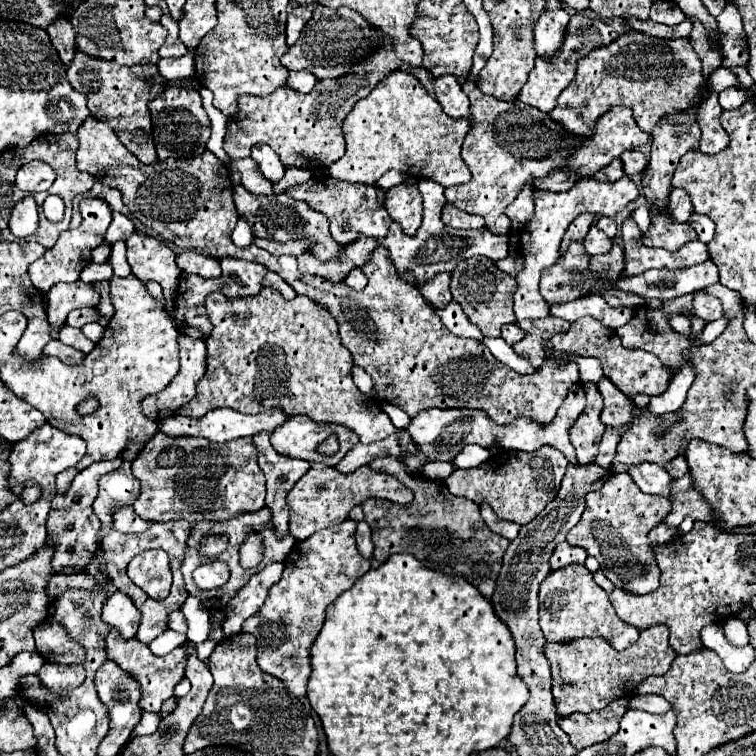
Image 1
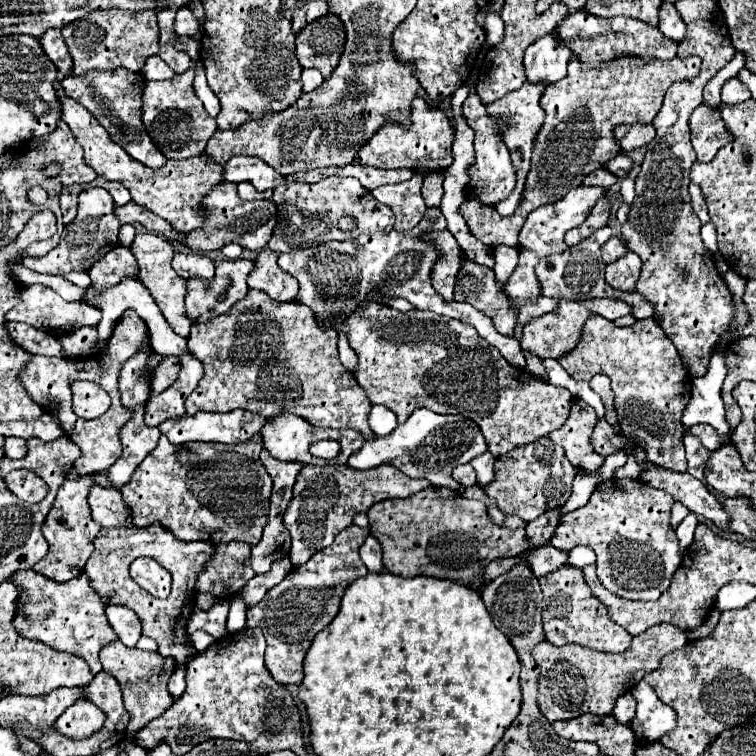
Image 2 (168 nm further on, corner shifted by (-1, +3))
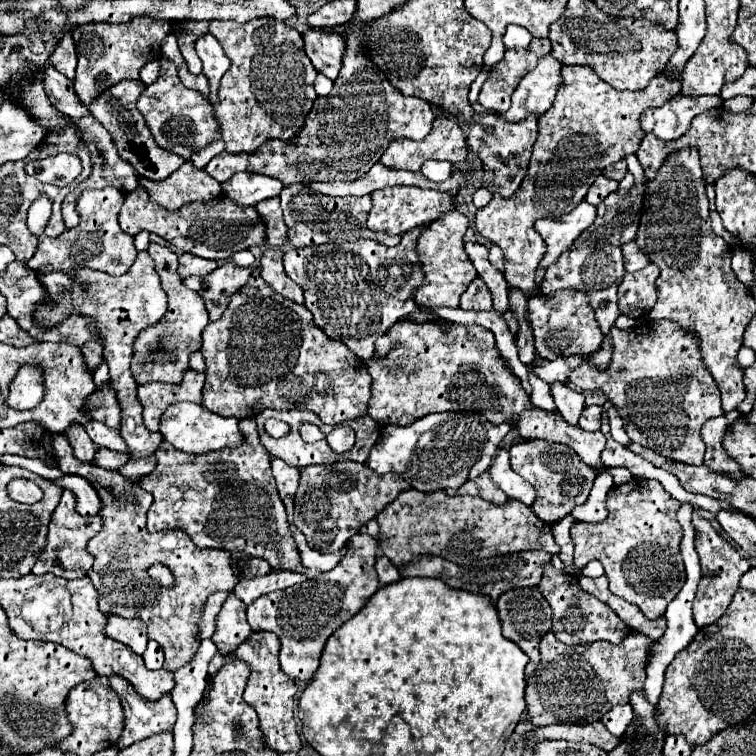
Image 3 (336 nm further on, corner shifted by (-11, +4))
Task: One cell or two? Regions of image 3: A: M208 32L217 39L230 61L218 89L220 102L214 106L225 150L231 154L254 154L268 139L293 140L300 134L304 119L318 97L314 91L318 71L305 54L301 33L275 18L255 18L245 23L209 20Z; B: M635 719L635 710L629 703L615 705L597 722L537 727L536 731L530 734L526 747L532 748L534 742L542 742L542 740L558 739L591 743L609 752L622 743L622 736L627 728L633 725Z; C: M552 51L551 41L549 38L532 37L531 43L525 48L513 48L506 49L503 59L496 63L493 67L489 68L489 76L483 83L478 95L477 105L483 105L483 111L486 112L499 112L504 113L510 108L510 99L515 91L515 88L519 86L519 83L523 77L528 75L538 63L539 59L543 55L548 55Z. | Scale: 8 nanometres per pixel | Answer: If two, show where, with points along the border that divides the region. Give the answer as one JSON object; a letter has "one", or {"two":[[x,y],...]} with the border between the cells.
{"A":"one","B":{"two":[[601,720],[603,725],[612,734],[621,737]]},"C":"one"}

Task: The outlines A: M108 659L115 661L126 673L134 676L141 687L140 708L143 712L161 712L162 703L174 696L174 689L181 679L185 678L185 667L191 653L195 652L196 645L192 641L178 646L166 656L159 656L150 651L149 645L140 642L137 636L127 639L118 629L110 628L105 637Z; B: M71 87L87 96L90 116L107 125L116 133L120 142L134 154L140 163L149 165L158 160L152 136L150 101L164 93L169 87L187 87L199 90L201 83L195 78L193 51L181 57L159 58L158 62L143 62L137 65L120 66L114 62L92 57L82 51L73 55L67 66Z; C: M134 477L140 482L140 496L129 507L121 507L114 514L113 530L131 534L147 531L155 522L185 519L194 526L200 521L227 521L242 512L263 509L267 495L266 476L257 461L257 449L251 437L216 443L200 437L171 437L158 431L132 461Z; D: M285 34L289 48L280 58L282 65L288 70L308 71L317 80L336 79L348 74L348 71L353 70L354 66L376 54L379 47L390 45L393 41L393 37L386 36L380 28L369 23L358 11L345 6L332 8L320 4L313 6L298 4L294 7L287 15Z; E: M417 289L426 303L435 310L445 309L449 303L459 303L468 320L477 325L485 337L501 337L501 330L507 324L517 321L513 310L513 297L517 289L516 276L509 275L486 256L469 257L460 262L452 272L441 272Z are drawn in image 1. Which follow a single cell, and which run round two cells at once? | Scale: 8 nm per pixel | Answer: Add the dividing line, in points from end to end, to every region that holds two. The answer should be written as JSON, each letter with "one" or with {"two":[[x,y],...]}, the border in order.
{"A":"one","B":{"two":[[157,62],[159,72],[165,78],[173,79],[194,76]]},"C":{"two":[[131,506],[141,517],[154,522]]},"D":{"two":[[313,6],[311,16],[303,25],[291,47]]},"E":{"two":[[451,272],[448,287],[453,301]]}}

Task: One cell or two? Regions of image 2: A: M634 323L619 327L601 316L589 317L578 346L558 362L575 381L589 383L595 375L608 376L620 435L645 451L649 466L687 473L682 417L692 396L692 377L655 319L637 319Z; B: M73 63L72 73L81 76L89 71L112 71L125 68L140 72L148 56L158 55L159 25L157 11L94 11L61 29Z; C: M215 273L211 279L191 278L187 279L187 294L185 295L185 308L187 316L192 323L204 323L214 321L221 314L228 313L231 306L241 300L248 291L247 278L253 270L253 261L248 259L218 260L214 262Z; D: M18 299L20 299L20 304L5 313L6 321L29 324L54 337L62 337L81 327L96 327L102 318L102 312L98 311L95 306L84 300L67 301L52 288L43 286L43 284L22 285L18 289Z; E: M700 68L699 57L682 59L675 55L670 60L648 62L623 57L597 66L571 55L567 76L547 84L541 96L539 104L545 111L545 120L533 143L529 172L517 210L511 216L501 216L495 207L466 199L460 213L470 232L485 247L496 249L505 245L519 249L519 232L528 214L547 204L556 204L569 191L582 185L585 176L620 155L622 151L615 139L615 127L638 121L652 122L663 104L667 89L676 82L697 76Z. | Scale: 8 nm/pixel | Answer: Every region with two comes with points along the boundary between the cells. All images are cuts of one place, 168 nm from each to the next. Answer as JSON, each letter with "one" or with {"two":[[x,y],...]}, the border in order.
{"A":"one","B":"one","C":"one","D":"one","E":"one"}

